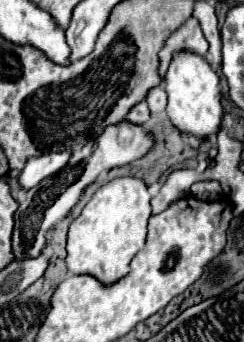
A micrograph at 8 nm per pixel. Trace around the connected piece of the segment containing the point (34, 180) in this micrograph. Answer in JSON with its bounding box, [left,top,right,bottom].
[18,151,70,191]

